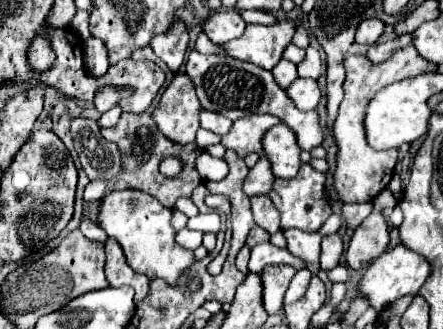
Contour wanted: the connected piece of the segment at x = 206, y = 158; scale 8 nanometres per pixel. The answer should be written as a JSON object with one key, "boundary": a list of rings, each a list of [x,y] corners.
{"boundary":[[[203,151],[195,159],[195,167],[203,177],[203,181],[221,181],[227,175],[227,163],[223,159],[211,157],[207,151]]]}

